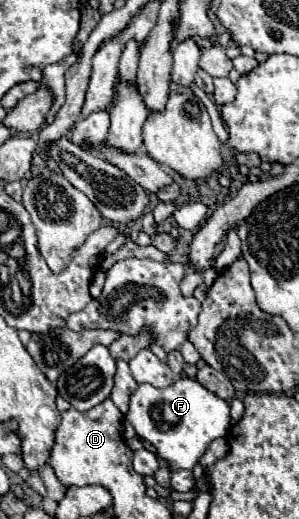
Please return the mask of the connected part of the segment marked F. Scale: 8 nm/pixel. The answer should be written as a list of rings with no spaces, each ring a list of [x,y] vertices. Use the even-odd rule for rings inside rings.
[[[183,375],[173,385],[157,389],[153,385],[139,385],[129,403],[127,419],[137,435],[155,445],[157,455],[169,463],[171,471],[193,469],[213,439],[225,437],[231,427],[231,407],[225,399],[205,389],[195,379]]]

